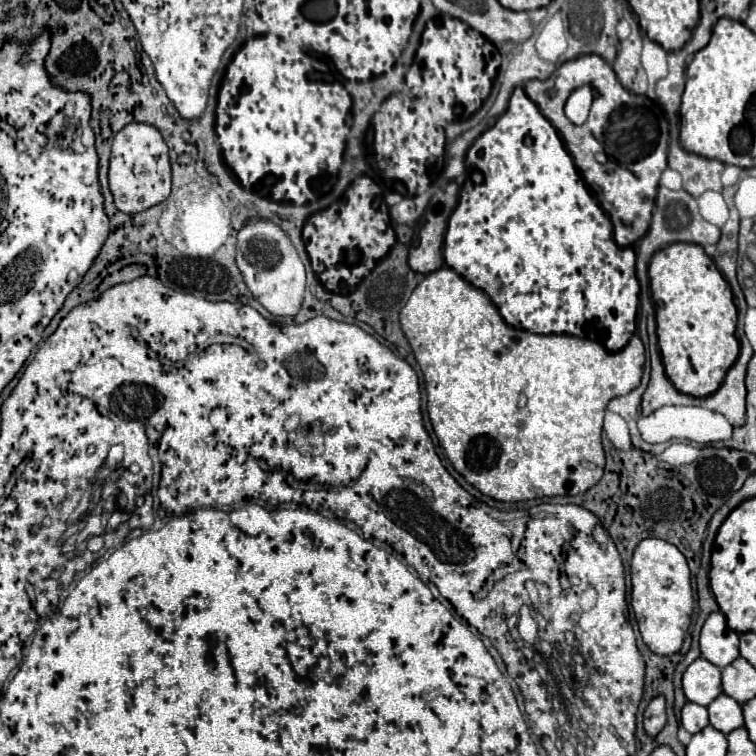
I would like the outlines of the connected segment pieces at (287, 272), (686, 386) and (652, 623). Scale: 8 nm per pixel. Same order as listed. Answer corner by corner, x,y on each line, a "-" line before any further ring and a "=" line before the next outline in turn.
251,219
237,233
237,265
253,297
273,315
293,317
299,313
305,295
305,267
279,225
267,219
=
673,243
659,249
649,265
649,279
657,317
657,335
663,355
665,373
677,391
693,397
705,397
719,389
727,371
739,357
739,341
735,337
737,329
737,307
733,303
733,293
723,273
717,269
715,261
695,243
=
643,539
631,559
631,605
637,615
643,643
657,655
673,655
681,649
693,613
691,573
683,553
663,539

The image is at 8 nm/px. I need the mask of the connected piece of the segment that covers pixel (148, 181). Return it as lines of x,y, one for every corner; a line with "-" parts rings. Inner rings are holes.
131,123
115,135
109,161
109,189
113,193
115,207
129,215
159,205
169,197
171,193
169,153
161,133
155,127
145,123

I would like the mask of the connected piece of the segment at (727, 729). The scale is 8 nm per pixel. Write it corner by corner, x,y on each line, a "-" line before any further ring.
719,695
709,707
709,721
715,729
721,729
723,733
731,733
733,729
739,729
743,725
743,709
739,703
729,695

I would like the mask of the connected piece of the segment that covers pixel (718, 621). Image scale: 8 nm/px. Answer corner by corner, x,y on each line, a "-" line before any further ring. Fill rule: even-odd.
721,611
711,613
701,629
701,655
717,667
725,667
739,657
739,635
727,627

